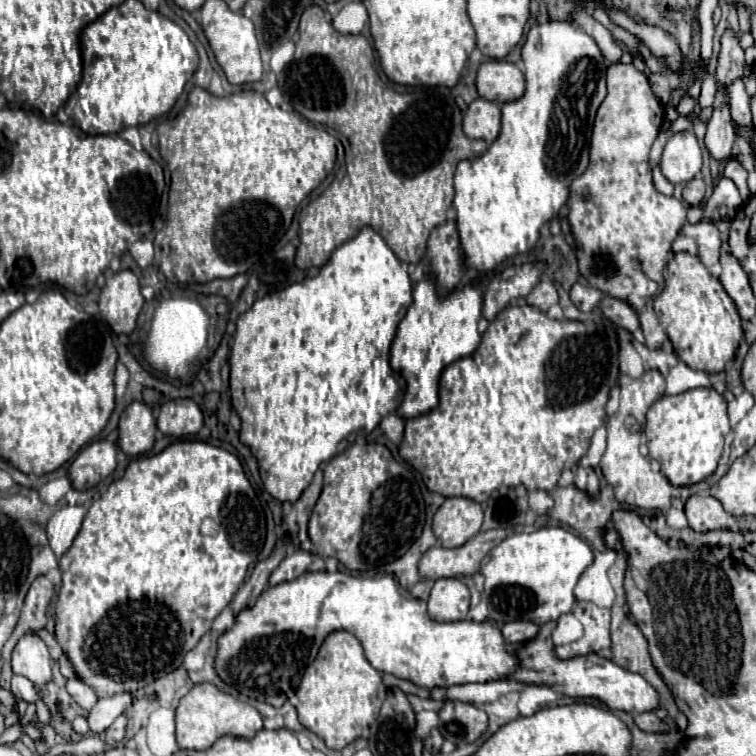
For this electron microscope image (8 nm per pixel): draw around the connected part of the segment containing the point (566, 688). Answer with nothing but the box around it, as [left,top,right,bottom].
[511,622,661,716]

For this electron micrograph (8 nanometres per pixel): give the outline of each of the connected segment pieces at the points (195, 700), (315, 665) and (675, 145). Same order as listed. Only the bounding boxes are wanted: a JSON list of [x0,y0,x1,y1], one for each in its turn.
[[175,684,263,750],[297,632,387,748],[661,132,703,184]]

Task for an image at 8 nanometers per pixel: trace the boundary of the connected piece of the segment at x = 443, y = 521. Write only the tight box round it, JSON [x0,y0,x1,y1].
[433,498,483,548]

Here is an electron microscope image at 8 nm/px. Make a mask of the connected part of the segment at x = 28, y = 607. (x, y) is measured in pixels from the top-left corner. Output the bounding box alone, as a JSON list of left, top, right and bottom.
[3,576,53,660]

